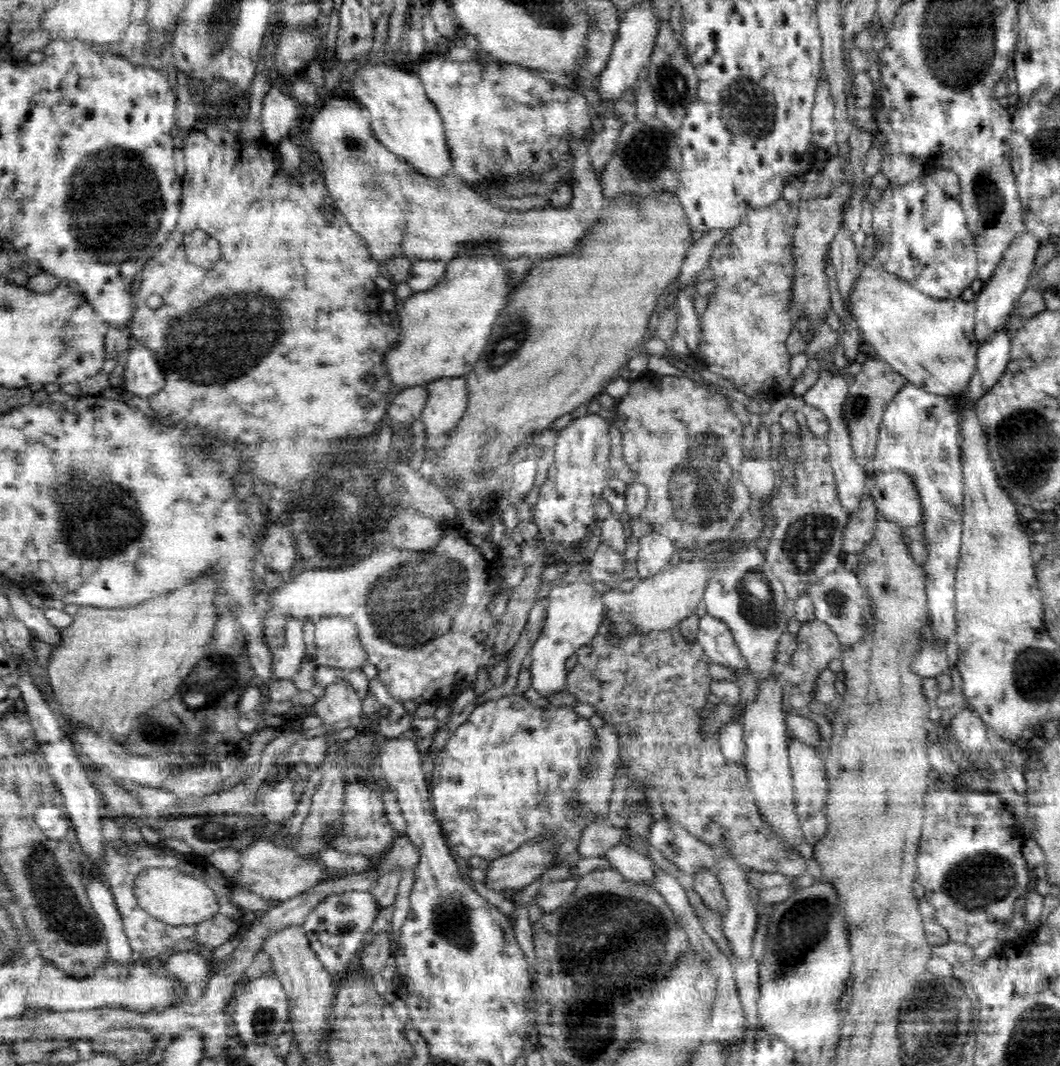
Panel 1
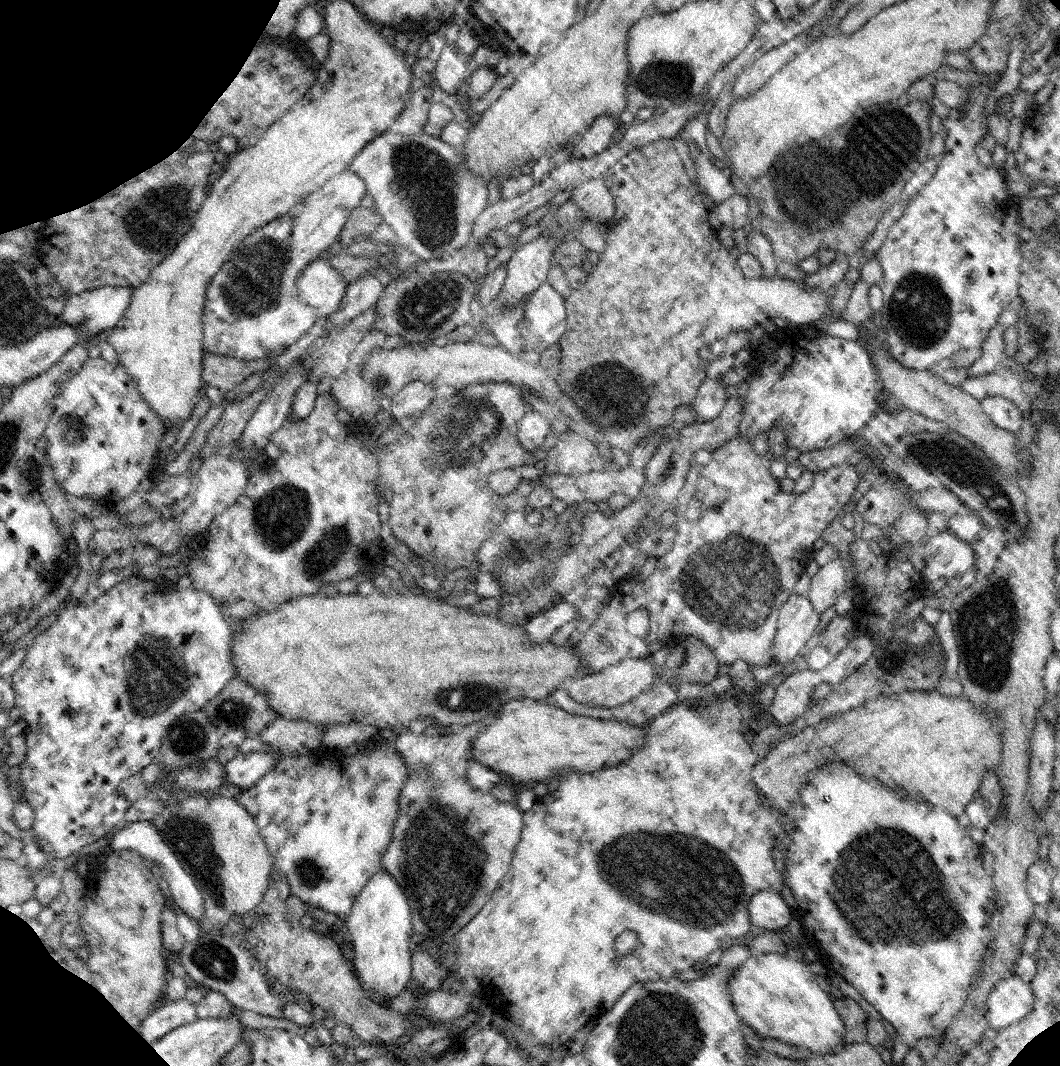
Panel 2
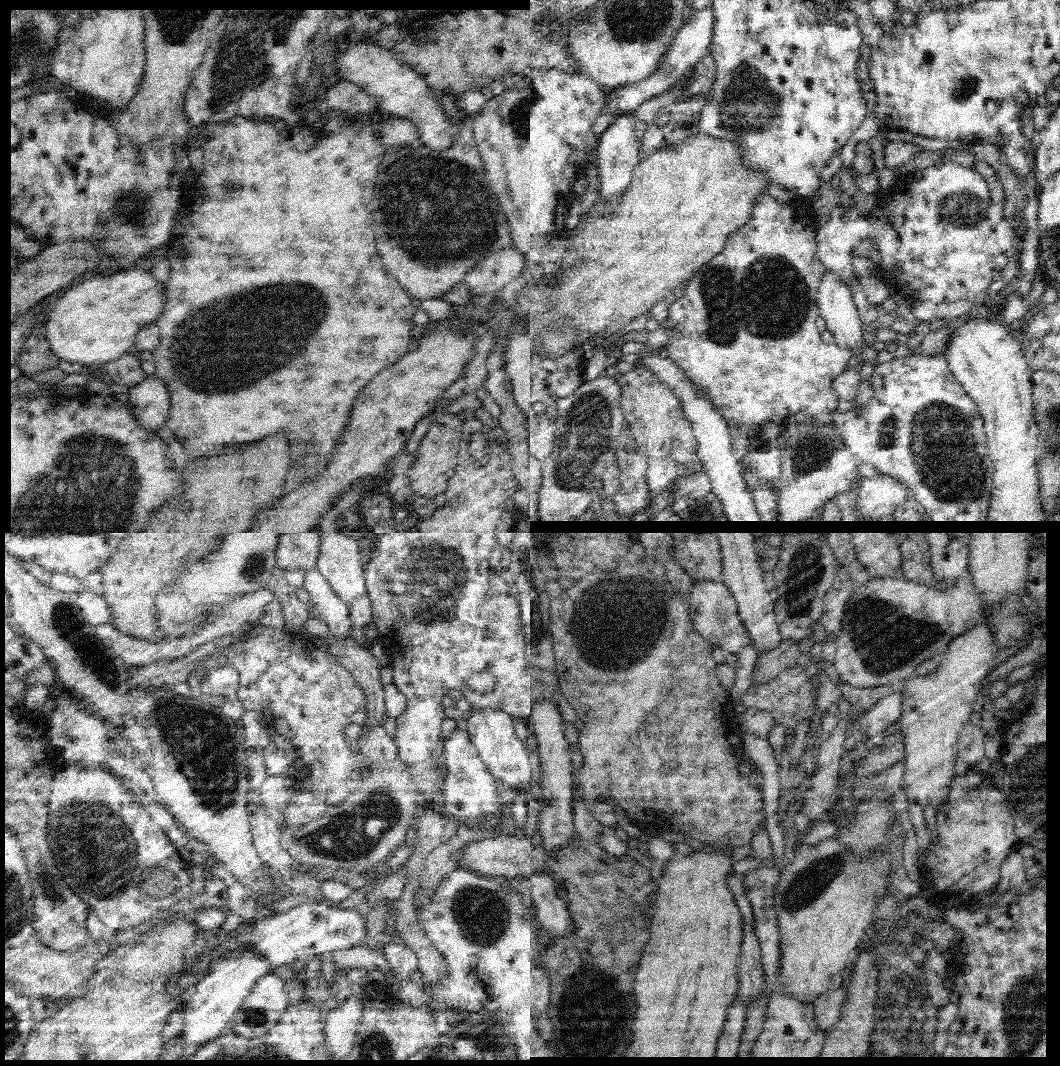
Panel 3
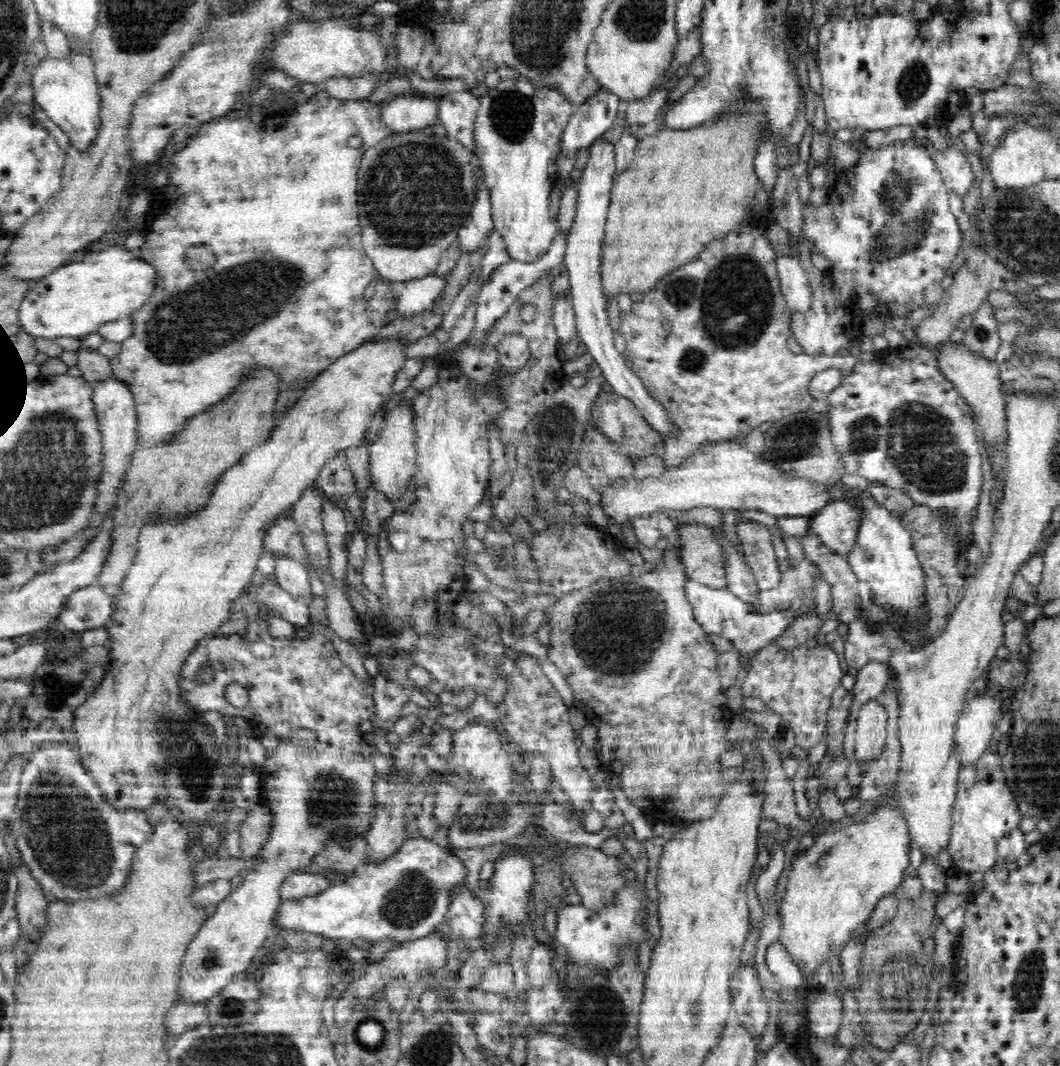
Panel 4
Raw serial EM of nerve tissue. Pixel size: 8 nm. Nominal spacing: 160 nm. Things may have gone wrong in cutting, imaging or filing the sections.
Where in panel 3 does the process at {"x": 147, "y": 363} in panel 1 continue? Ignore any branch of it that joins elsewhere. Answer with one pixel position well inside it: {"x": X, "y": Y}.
{"x": 150, "y": 401}

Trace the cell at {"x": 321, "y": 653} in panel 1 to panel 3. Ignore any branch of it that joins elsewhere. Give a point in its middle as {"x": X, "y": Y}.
{"x": 341, "y": 562}

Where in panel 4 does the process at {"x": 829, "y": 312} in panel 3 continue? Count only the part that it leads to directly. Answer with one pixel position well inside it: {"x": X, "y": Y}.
{"x": 793, "y": 281}

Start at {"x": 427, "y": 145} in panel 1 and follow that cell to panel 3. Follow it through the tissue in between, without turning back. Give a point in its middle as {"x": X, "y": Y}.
{"x": 400, "y": 91}

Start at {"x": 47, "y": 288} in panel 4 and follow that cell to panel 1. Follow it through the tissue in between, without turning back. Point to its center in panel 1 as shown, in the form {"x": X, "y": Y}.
{"x": 16, "y": 338}

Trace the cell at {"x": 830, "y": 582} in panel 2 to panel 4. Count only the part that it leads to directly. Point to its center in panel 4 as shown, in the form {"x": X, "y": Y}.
{"x": 293, "y": 578}

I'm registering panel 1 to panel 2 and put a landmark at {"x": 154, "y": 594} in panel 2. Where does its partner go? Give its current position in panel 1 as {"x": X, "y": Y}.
{"x": 793, "y": 162}

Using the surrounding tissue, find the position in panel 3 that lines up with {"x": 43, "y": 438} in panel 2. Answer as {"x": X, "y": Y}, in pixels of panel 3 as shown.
{"x": 992, "y": 191}

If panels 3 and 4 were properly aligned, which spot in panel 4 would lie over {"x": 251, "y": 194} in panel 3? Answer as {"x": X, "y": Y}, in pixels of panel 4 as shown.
{"x": 222, "y": 189}

